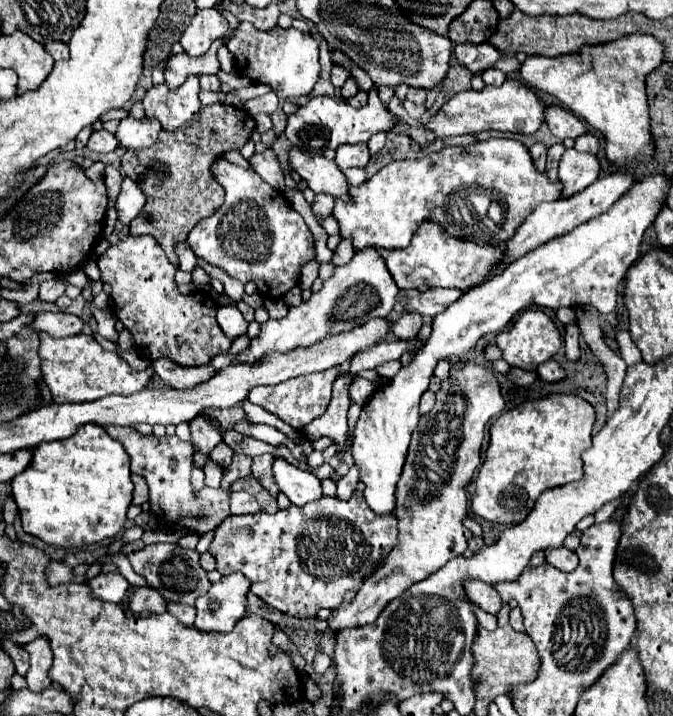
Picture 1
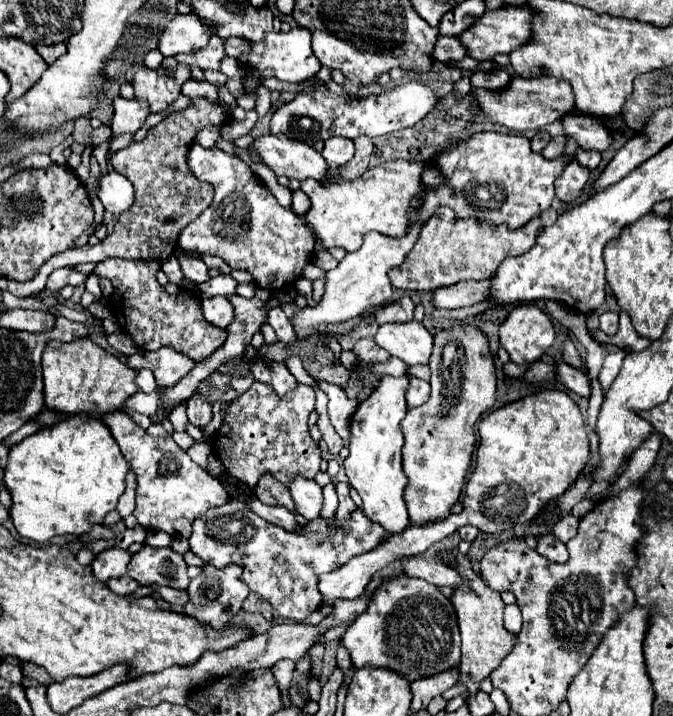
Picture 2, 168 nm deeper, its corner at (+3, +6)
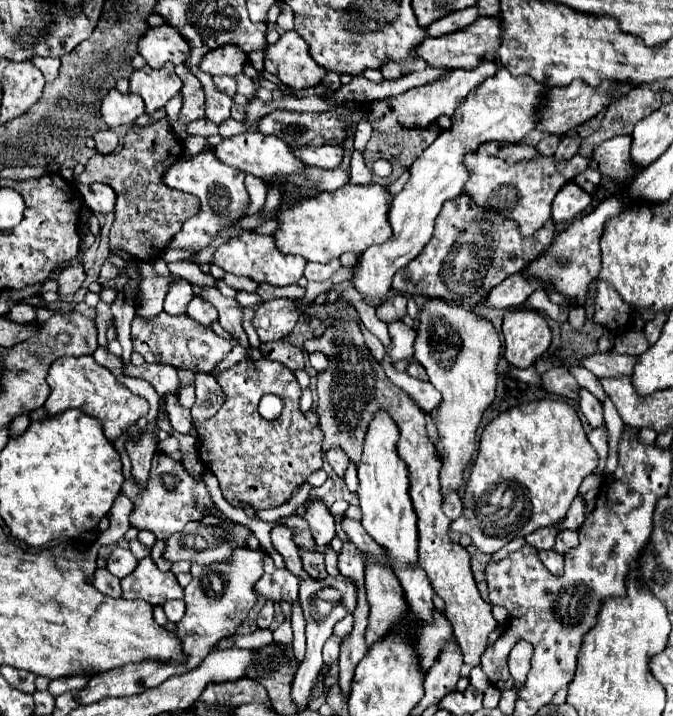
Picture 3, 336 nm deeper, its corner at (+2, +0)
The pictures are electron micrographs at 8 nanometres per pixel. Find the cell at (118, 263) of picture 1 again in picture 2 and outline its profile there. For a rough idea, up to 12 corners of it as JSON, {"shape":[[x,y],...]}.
{"shape":[[108,258],[108,308],[142,350],[194,362],[226,342],[194,292],[166,294],[160,262]]}

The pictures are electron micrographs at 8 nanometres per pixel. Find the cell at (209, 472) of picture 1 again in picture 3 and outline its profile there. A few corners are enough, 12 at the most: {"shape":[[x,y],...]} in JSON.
{"shape":[[183,386],[177,392],[179,404],[191,408],[195,404],[195,388]]}

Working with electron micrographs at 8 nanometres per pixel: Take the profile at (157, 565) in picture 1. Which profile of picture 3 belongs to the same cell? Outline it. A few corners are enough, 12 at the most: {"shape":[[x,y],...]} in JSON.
{"shape":[[149,556],[121,580],[123,598],[153,606],[183,598],[171,570],[161,572]]}

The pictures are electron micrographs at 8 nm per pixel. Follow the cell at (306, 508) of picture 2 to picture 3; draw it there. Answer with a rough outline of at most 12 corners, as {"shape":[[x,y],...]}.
{"shape":[[321,498],[307,502],[305,520],[319,546],[333,540],[335,520]]}

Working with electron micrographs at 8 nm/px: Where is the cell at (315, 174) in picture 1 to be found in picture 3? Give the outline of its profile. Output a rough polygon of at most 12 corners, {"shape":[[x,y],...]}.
{"shape":[[245,132],[213,150],[259,178],[305,174],[277,136]]}

